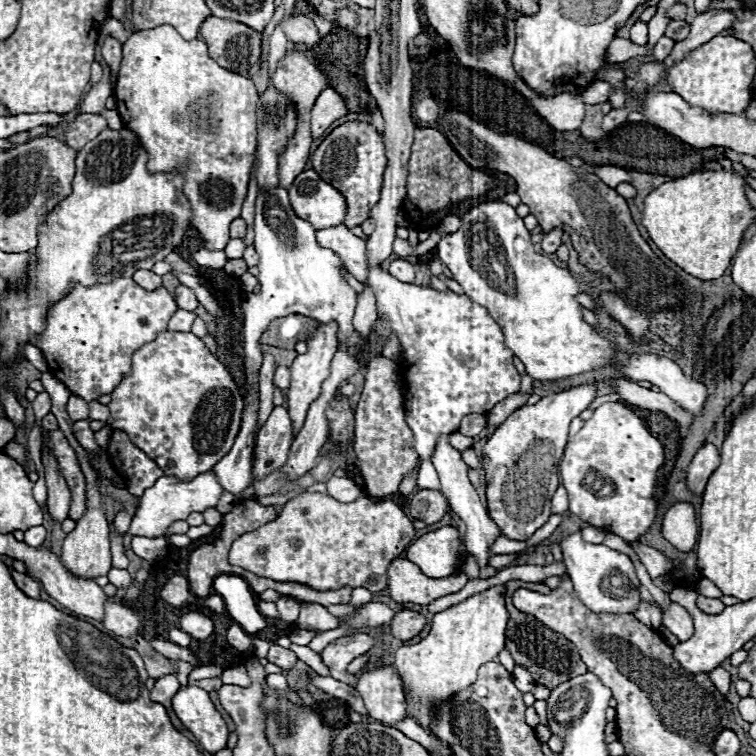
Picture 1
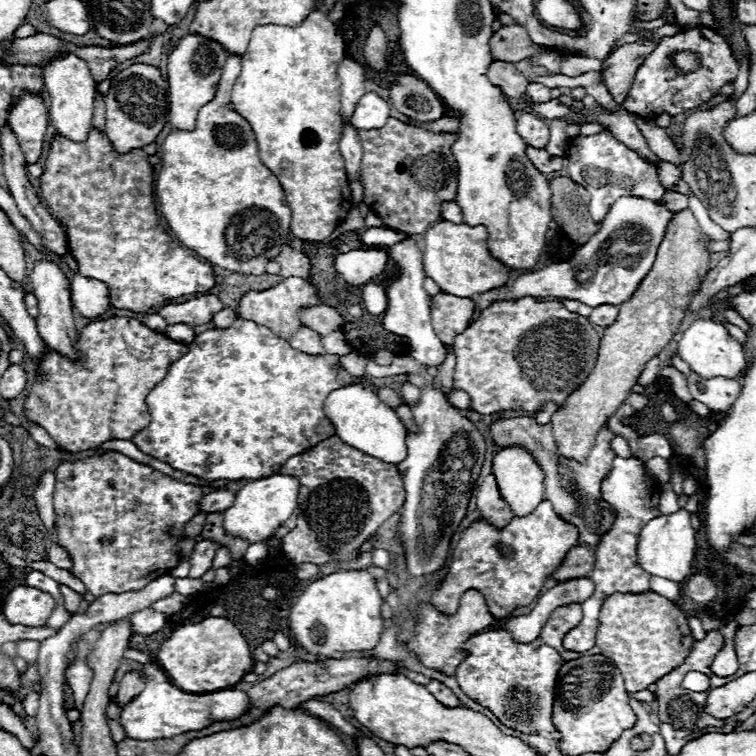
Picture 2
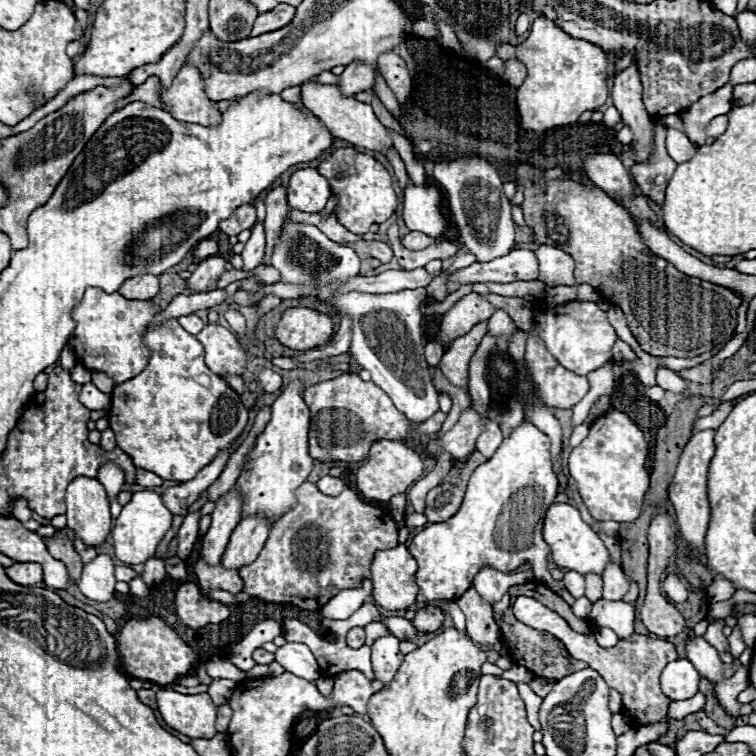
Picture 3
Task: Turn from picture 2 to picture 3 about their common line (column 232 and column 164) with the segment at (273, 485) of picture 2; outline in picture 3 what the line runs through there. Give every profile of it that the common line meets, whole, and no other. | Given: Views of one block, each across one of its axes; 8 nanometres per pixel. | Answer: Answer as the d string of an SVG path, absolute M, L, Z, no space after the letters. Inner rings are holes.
M152 490L134 492L132 500L122 508L112 528L116 558L126 564L144 564L148 558L154 556L156 546L170 530L170 526L172 526L172 512L164 506L164 500L158 492L152 492Z

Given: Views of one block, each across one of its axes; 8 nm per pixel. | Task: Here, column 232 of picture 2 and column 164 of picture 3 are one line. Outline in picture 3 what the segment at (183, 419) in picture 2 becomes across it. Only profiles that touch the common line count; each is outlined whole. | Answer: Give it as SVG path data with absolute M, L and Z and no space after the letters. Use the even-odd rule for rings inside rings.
M166 320L164 324L150 328L142 342L150 348L150 362L142 374L114 388L110 428L116 434L118 446L134 460L136 468L150 470L162 480L192 480L206 464L214 460L220 450L228 448L242 434L248 422L248 410L228 382L206 366L204 346L198 342L198 338L188 334L176 320Z

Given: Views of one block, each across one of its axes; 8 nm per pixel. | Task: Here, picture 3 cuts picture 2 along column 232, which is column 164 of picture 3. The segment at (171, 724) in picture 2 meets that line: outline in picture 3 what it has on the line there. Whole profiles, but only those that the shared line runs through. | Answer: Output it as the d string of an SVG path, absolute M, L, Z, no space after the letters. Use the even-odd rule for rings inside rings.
M174 690L156 692L158 710L168 726L190 738L212 738L216 734L216 704L206 692L180 694Z

